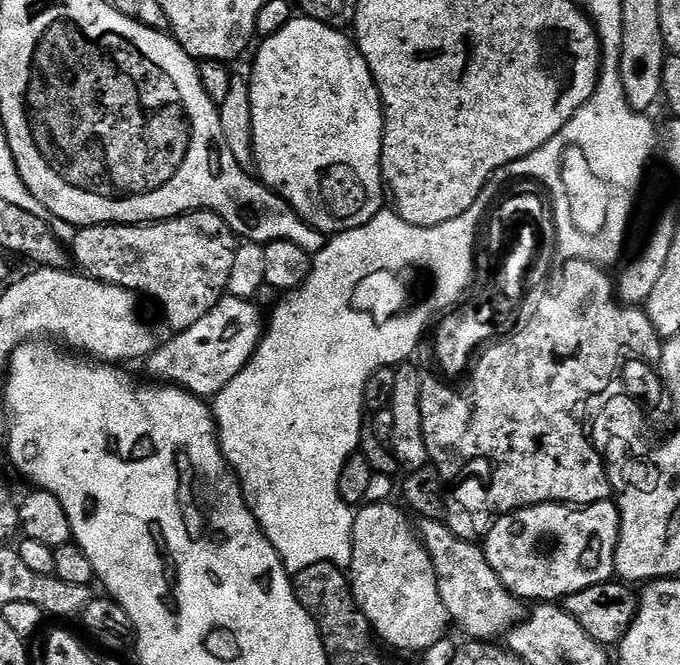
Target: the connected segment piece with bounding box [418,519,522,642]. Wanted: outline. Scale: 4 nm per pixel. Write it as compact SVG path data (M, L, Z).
M421 519L418 524L418 535L424 545L424 549L430 554L432 565L438 578L438 594L442 594L442 602L448 611L449 621L456 624L465 632L465 637L472 640L493 641L496 637L503 637L508 629L519 624L522 619L522 601L519 596L515 596L508 587L494 574L490 562L484 557L484 549L479 543L464 540L461 536L455 536L448 529L447 523L438 520Z

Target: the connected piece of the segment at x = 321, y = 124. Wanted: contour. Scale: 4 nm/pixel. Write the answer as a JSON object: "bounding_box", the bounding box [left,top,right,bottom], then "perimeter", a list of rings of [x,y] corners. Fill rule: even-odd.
{"bounding_box":[250,18,386,234],"perimeter":[[[294,18],[278,34],[263,37],[264,45],[256,52],[256,65],[250,75],[255,171],[262,183],[283,198],[305,223],[325,234],[362,226],[386,200],[386,185],[380,173],[384,104],[360,49],[344,34],[330,24]]]}

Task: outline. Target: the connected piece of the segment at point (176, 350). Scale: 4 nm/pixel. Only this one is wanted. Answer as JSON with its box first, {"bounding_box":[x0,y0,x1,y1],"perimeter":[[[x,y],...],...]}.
{"bounding_box":[147,294,258,394],"perimeter":[[[235,294],[225,295],[224,299],[217,302],[208,313],[192,328],[186,329],[182,334],[173,335],[169,344],[161,343],[157,351],[153,352],[147,361],[149,377],[159,378],[164,382],[182,386],[184,391],[193,394],[215,394],[224,389],[232,378],[240,373],[241,368],[247,366],[250,354],[255,352],[258,343],[258,328],[256,332],[255,303],[249,302],[245,297]]]}

